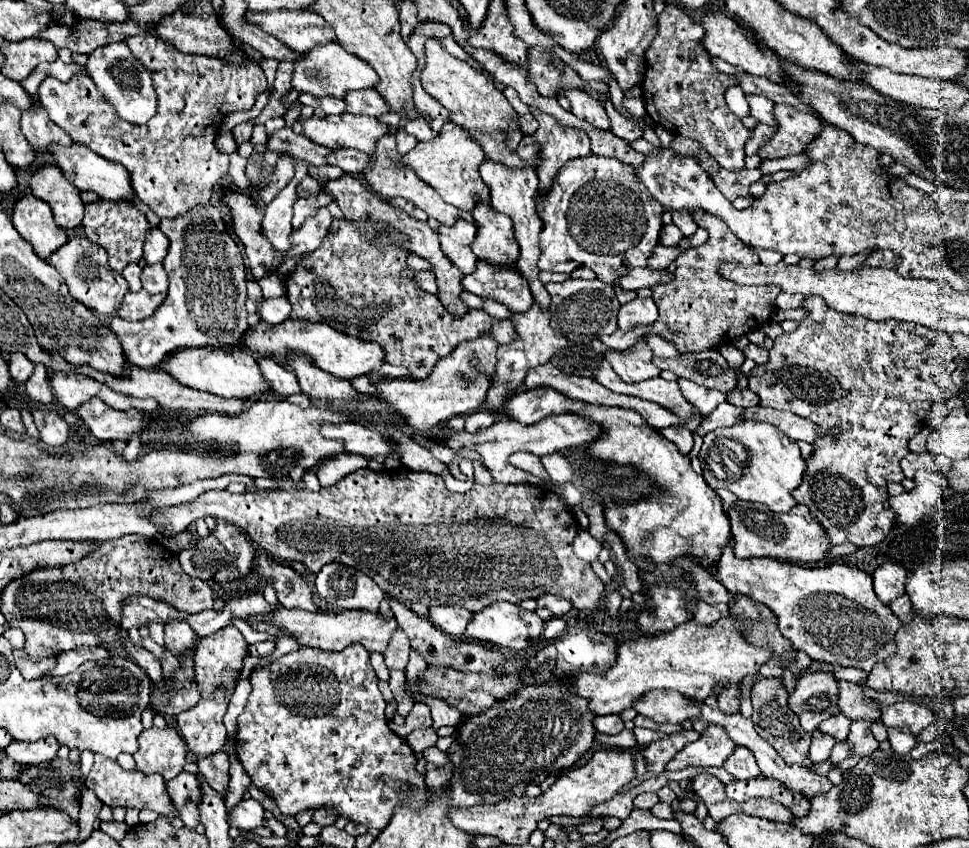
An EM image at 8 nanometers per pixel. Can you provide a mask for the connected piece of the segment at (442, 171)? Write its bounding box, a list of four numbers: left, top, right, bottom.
[401,123,489,211]

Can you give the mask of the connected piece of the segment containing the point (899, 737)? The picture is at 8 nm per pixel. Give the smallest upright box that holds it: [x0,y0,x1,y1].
[889,727,917,755]

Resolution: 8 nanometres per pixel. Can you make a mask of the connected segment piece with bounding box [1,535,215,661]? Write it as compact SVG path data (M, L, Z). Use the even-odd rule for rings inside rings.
M125 535L113 541L93 541L93 551L85 555L85 559L75 561L73 565L63 565L55 569L37 569L11 581L1 591L1 613L5 615L11 627L19 627L25 633L25 653L33 661L41 661L41 657L49 657L49 653L71 651L79 645L103 645L103 643L121 643L121 605L127 597L145 595L153 597L161 603L173 605L185 613L199 613L213 607L211 587L207 581L197 577L189 577L183 573L177 555L165 549L159 541L149 541L141 535Z

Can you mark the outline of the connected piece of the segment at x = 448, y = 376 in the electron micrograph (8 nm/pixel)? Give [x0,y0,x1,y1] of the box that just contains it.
[375,333,499,433]

